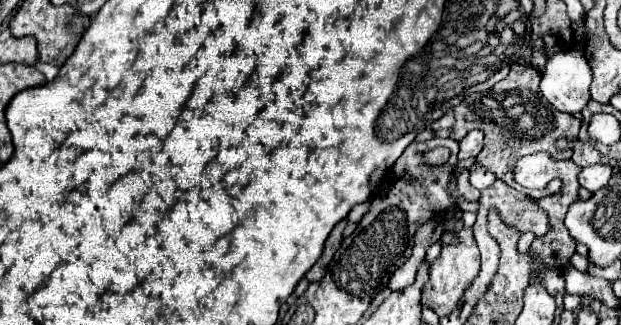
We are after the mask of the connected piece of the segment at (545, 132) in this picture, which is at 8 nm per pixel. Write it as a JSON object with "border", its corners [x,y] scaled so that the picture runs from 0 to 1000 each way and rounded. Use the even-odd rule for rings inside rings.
{"border":[[[829,194],[820,231],[787,280],[746,298],[746,311],[729,335],[729,348],[733,348],[733,385],[723,422],[733,434],[742,434],[762,397],[778,403],[781,446],[768,483],[768,502],[784,514],[791,532],[797,532],[800,551],[820,563],[826,582],[833,582],[836,569],[826,557],[823,508],[829,514],[829,495],[836,483],[878,465],[890,489],[916,489],[919,465],[897,465],[894,434],[900,422],[923,428],[929,422],[929,403],[932,403],[932,378],[923,354],[910,354],[890,335],[890,323],[884,323],[884,311],[871,298],[865,212],[855,200],[839,206],[836,194]]]}

